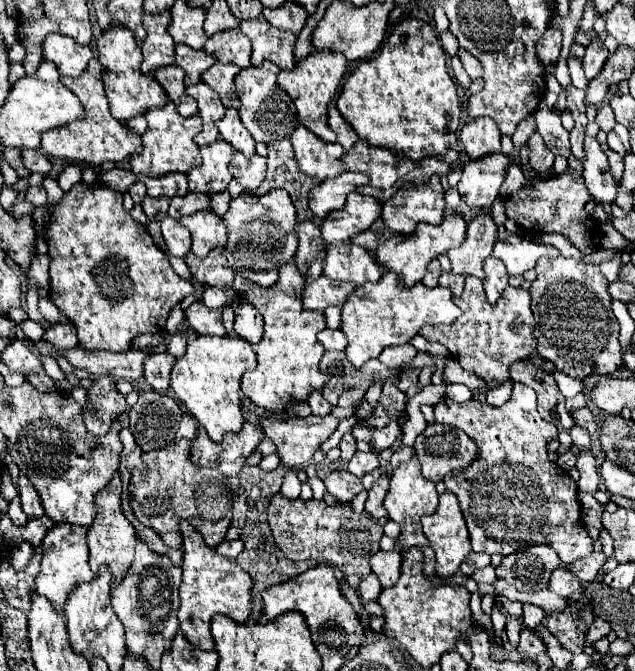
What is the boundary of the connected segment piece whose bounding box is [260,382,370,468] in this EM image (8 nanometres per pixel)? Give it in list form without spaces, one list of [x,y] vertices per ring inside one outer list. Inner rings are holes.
[[[360,382],[358,386],[346,390],[346,392],[340,396],[338,406],[332,408],[332,412],[330,412],[328,416],[308,416],[308,418],[290,418],[290,420],[262,418],[260,424],[262,424],[264,432],[266,432],[266,436],[268,436],[270,440],[274,440],[274,444],[278,446],[278,456],[280,456],[282,464],[288,466],[288,468],[298,468],[298,466],[306,464],[306,462],[312,458],[312,454],[318,450],[318,444],[322,444],[322,442],[336,430],[336,426],[340,424],[340,420],[352,416],[356,400],[362,400],[362,396],[364,396],[364,392],[368,390],[368,386],[370,386],[368,382]]]

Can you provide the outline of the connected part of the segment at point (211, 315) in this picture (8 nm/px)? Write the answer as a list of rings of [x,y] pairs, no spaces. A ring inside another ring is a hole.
[[[198,300],[186,310],[186,318],[188,318],[190,326],[204,336],[226,336],[226,330],[222,326],[222,310],[220,308],[212,310],[202,300]]]

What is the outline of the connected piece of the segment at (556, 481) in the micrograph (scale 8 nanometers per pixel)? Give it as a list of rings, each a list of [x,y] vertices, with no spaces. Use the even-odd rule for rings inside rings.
[[[516,382],[510,400],[502,406],[490,406],[486,402],[482,404],[476,400],[458,404],[452,398],[442,398],[434,406],[434,416],[436,416],[436,422],[448,424],[466,432],[478,446],[478,456],[476,460],[472,460],[468,468],[462,468],[444,476],[446,488],[454,492],[460,500],[460,508],[462,508],[462,514],[466,518],[468,532],[470,532],[472,550],[486,552],[490,556],[494,554],[508,556],[512,554],[512,548],[518,544],[528,544],[528,546],[548,544],[556,550],[556,554],[566,566],[592,552],[592,538],[588,536],[580,520],[580,504],[576,498],[578,486],[568,476],[566,470],[562,470],[558,464],[548,460],[546,446],[552,438],[558,438],[558,428],[556,424],[546,422],[538,414],[536,392],[532,392],[532,388]]]

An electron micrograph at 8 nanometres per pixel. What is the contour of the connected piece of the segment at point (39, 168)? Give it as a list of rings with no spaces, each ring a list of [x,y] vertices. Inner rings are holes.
[[[20,148],[22,152],[22,160],[24,160],[24,166],[30,170],[30,172],[40,172],[42,176],[48,176],[48,172],[52,170],[52,164],[48,162],[48,158],[38,152],[38,150],[28,150],[28,148]]]

